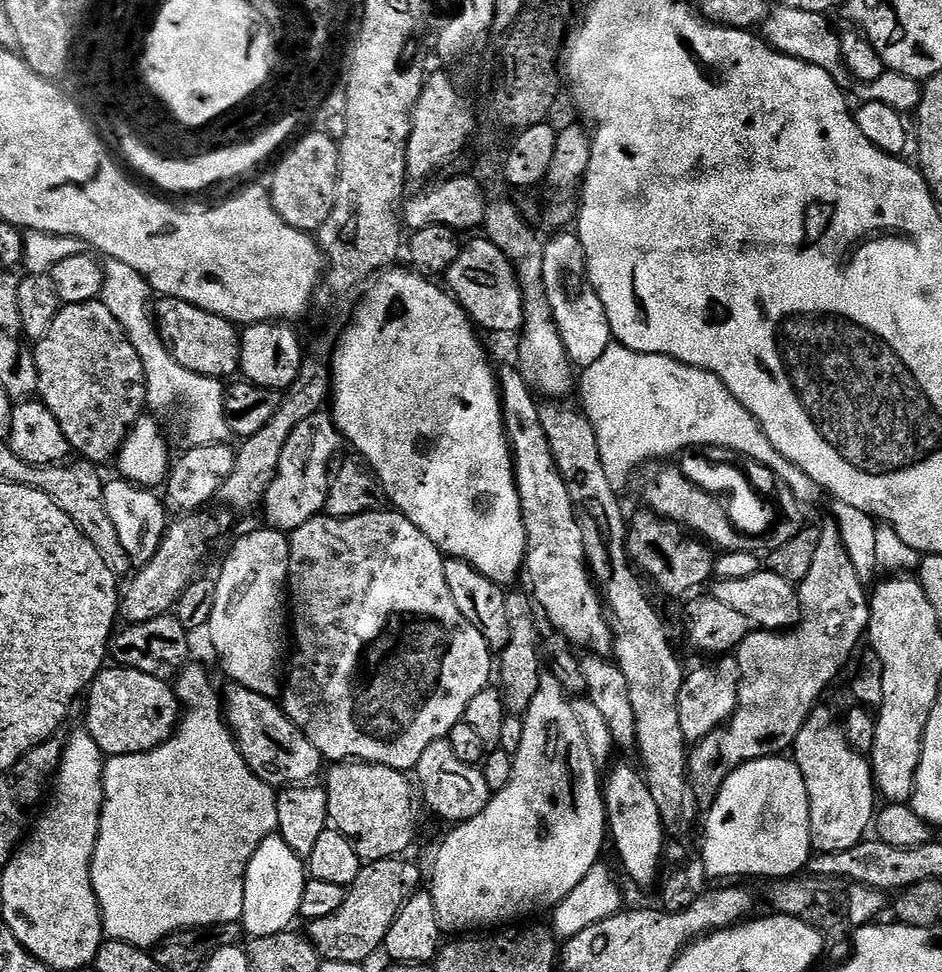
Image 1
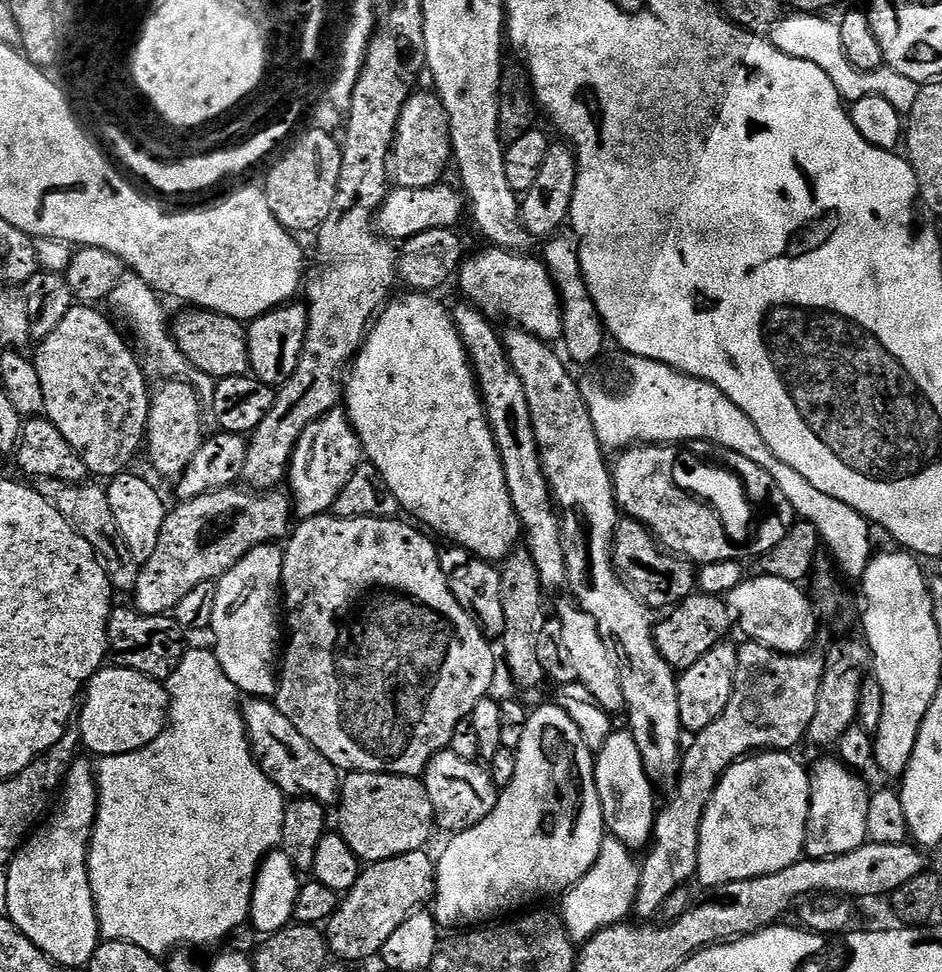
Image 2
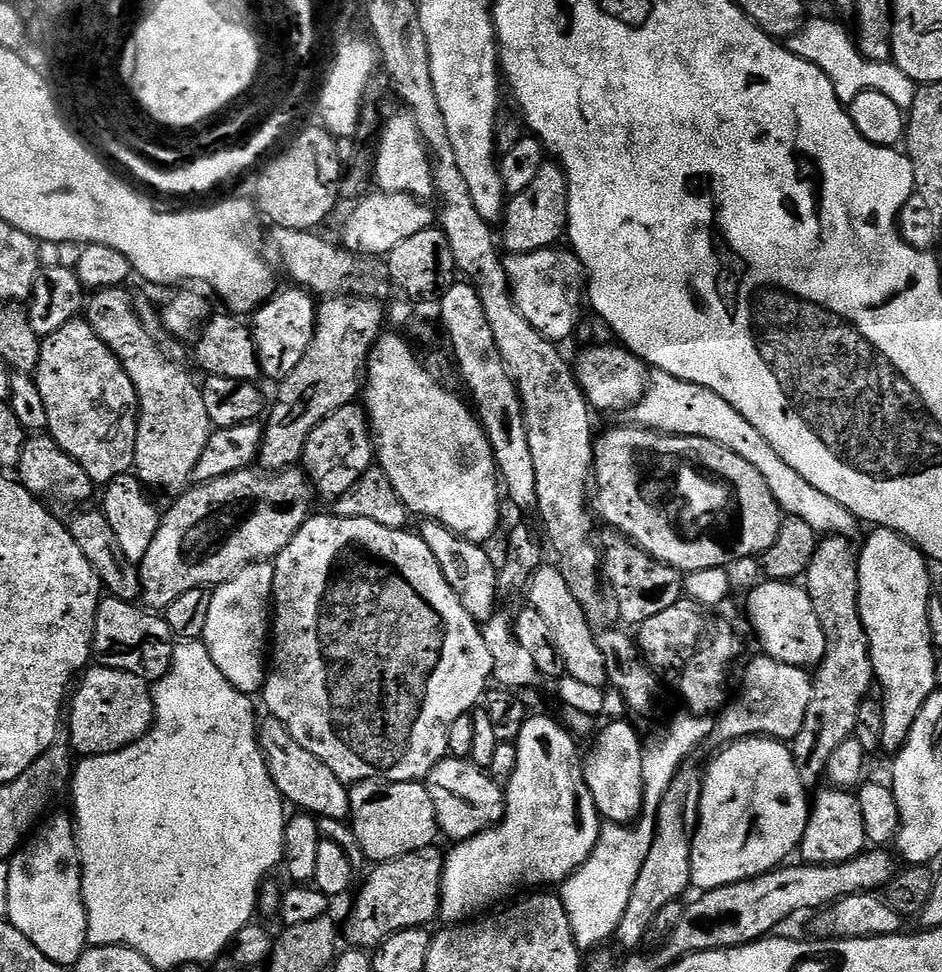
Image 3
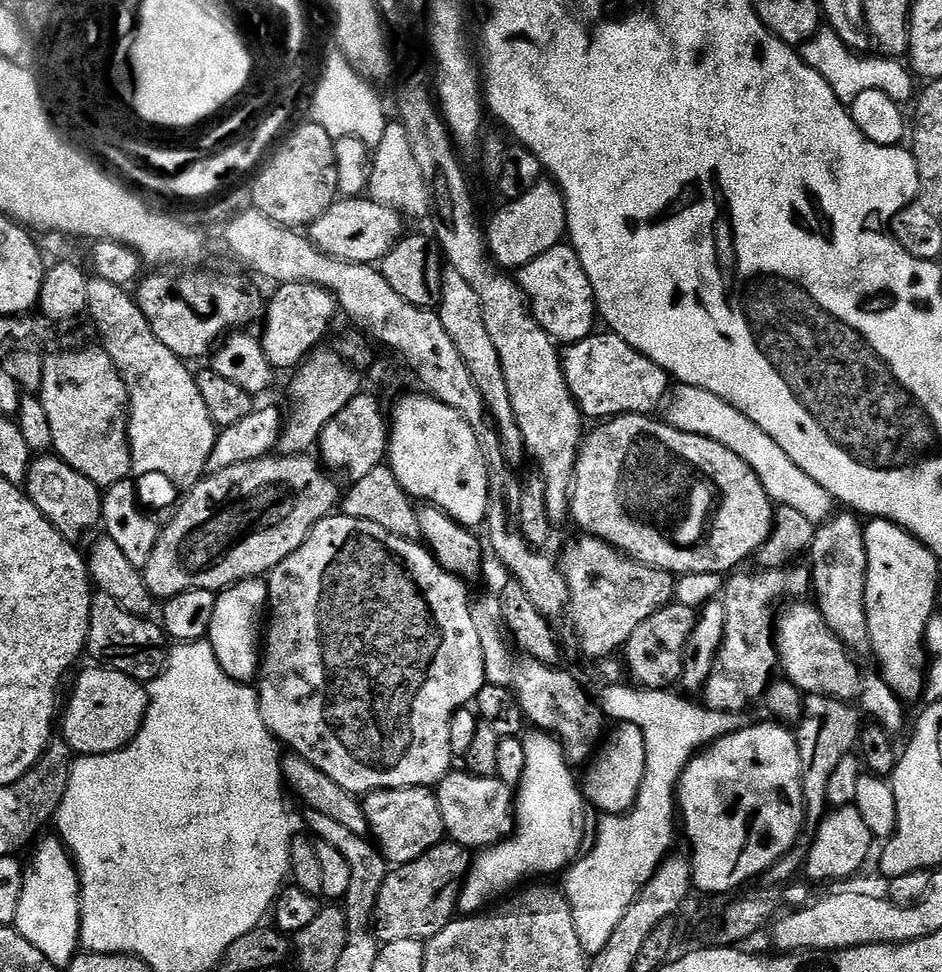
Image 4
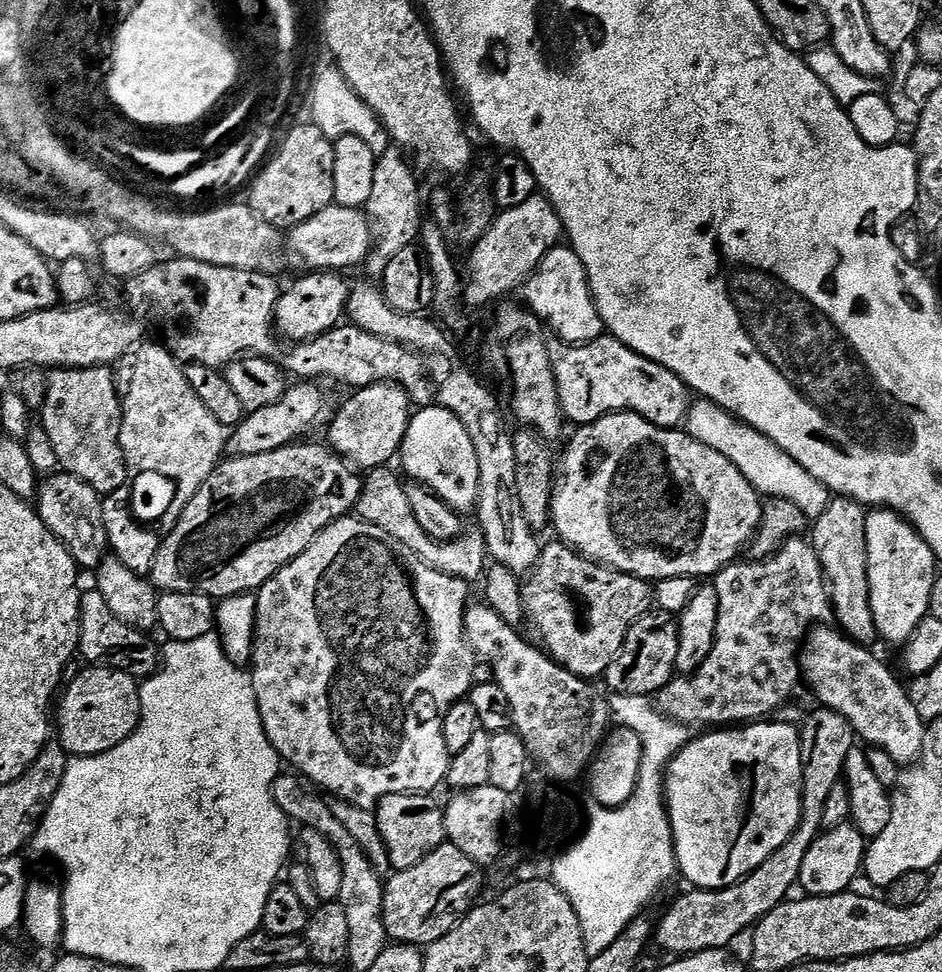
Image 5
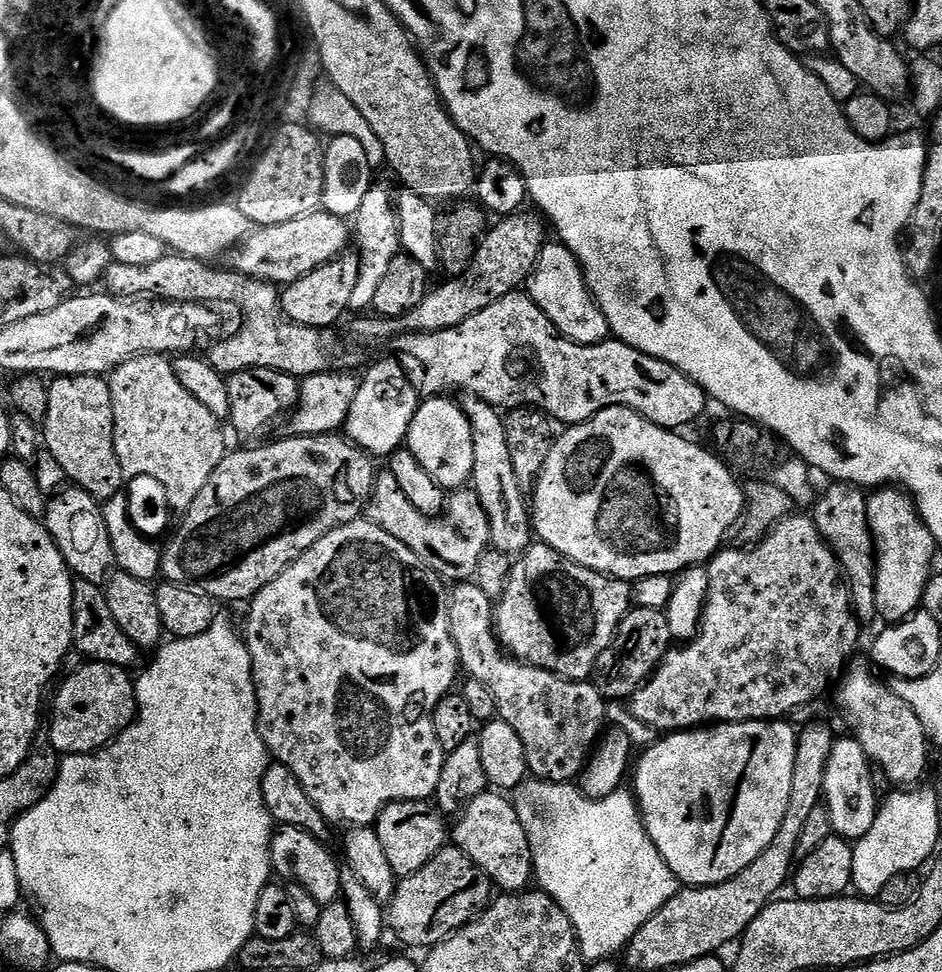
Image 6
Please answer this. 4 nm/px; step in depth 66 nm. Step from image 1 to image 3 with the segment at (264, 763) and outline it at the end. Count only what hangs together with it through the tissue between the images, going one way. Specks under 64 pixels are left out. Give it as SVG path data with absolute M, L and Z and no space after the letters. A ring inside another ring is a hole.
M271 718L265 721L265 724L263 721L259 725L258 739L264 757L268 760L270 778L274 778L274 786L278 786L280 795L301 813L311 814L320 820L347 821L352 815L348 797L349 785L341 782L338 774L334 774L334 770L330 770L330 766L326 766L322 758L314 758L310 750L294 742L294 738L290 738L290 730L286 730L282 722Z

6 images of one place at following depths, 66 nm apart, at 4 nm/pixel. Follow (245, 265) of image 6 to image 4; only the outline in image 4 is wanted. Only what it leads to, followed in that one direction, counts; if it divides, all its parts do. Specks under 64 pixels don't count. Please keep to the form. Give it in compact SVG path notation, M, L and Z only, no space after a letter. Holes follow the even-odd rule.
M340 198L310 225L310 239L319 252L330 254L342 262L379 265L386 253L405 235L405 217L390 206L382 206L371 198Z

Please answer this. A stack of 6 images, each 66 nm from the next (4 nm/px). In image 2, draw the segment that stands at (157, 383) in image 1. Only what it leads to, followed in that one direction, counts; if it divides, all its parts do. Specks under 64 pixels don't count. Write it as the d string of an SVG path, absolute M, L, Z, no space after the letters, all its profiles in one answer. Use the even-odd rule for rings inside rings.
M125 271L124 277L114 286L110 297L110 305L128 323L130 331L136 335L135 343L144 347L143 355L152 359L152 364L161 372L161 377L184 381L189 384L197 393L201 401L210 402L214 398L216 381L207 376L202 370L198 370L178 350L178 342L172 336L170 327L170 316L164 313L164 308L160 305L161 297L156 289L152 288L137 272Z

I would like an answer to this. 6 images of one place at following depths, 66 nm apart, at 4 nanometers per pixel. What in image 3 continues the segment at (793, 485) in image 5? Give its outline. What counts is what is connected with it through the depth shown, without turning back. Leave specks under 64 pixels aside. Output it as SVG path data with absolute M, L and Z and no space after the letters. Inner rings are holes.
M653 371L644 397L631 409L630 416L642 428L653 428L656 432L667 432L670 436L706 438L710 442L718 442L718 446L726 446L726 450L734 450L738 458L746 458L746 462L750 462L750 466L754 466L754 470L766 478L770 494L774 494L778 506L788 516L810 522L818 534L855 537L858 521L850 514L850 510L846 510L842 502L826 498L822 490L814 490L814 486L810 486L806 478L798 474L798 470L790 470L790 466L778 458L774 446L770 446L770 442L766 442L766 438L762 438L762 434L758 434L758 430L754 430L754 426L750 426L750 422L746 422L746 418L742 418L742 414L738 414L730 402L726 402L726 398L714 394L714 390L679 380L665 372Z

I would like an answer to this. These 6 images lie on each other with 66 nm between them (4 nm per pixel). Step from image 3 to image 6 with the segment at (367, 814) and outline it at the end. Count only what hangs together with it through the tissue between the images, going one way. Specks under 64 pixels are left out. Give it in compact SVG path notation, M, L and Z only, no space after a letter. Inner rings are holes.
M426 800L394 802L380 811L374 827L397 878L418 874L426 862L430 862L444 849L450 836L449 825L444 825L444 820L445 813L435 803Z

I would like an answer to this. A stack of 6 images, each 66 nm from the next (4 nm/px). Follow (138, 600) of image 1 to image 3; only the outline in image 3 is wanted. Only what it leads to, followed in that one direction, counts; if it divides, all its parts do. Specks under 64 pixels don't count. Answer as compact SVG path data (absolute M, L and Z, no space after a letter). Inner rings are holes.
M296 468L267 474L260 470L245 470L226 474L226 478L218 478L209 484L196 484L173 500L176 501L172 509L161 515L158 534L154 534L154 542L150 542L150 550L146 550L146 558L138 566L142 604L148 610L166 610L170 602L182 598L182 594L190 590L215 589L234 578L234 574L246 565L268 562L279 556L313 511L314 489L307 475Z

